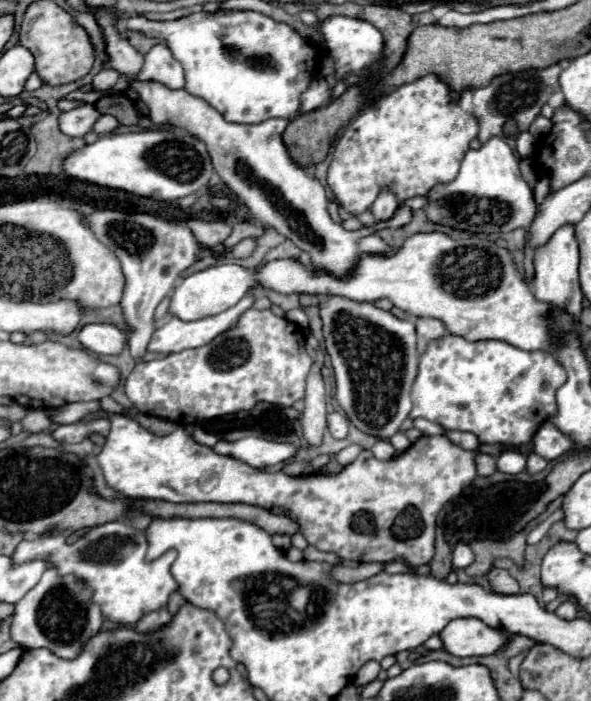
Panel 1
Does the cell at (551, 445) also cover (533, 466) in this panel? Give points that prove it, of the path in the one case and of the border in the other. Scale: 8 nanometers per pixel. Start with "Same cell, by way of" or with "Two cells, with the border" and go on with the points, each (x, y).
Two cells, with the border (531, 451), (533, 453), (538, 453), (539, 455), (542, 455), (549, 461)

